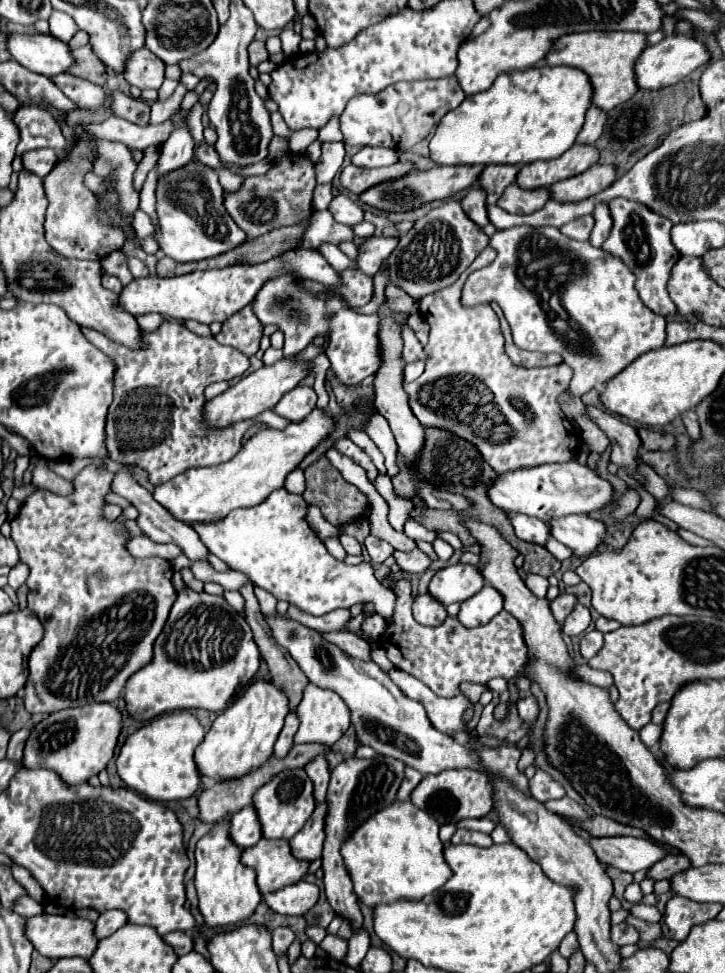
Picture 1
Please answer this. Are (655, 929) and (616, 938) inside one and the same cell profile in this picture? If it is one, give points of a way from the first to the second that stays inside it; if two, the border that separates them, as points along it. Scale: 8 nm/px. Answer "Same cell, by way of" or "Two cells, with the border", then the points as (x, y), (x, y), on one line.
Two cells, with the border (625, 921), (627, 924), (634, 926), (639, 931), (640, 941)

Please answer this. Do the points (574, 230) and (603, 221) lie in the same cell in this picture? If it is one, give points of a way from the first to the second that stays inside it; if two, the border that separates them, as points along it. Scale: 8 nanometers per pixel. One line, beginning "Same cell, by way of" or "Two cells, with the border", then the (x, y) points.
Two cells, with the border (589, 241), (595, 223), (595, 219), (592, 215)

